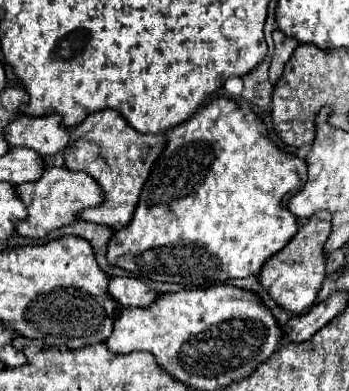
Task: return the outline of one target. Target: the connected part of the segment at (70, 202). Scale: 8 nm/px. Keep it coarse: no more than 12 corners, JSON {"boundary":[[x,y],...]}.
{"boundary":[[46,167],[18,185],[22,237],[46,237],[104,201],[88,173]]}

